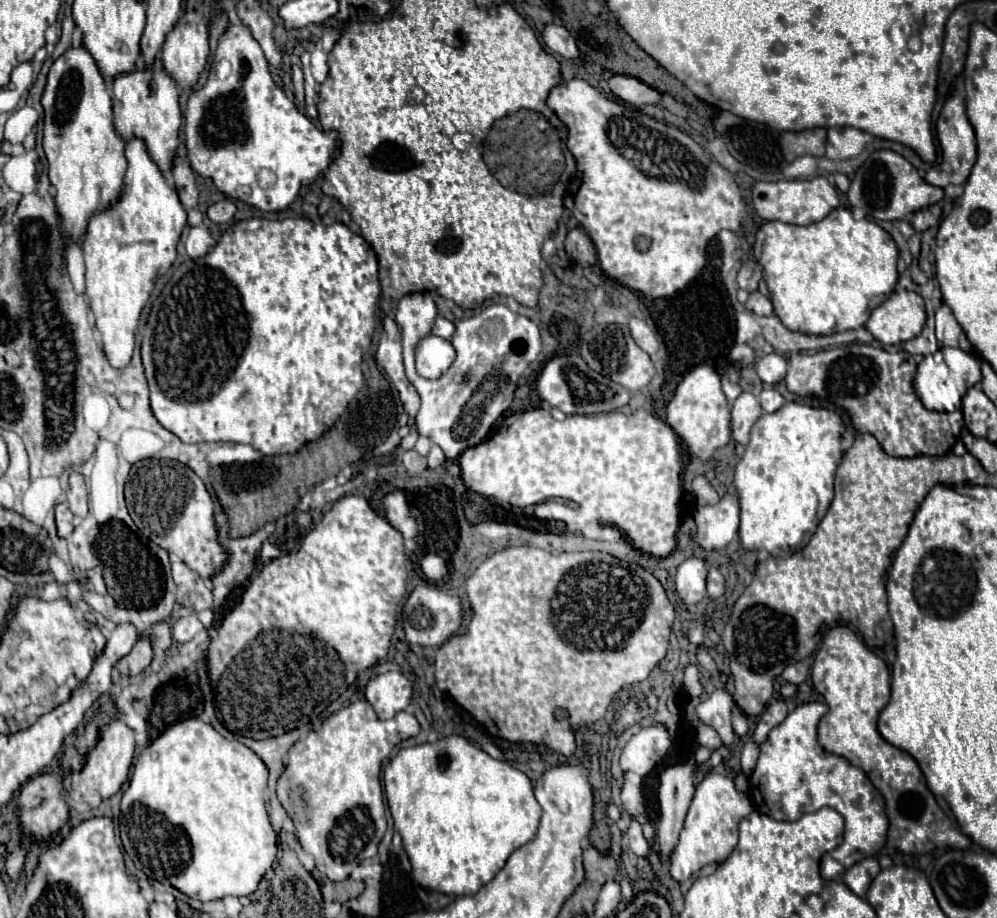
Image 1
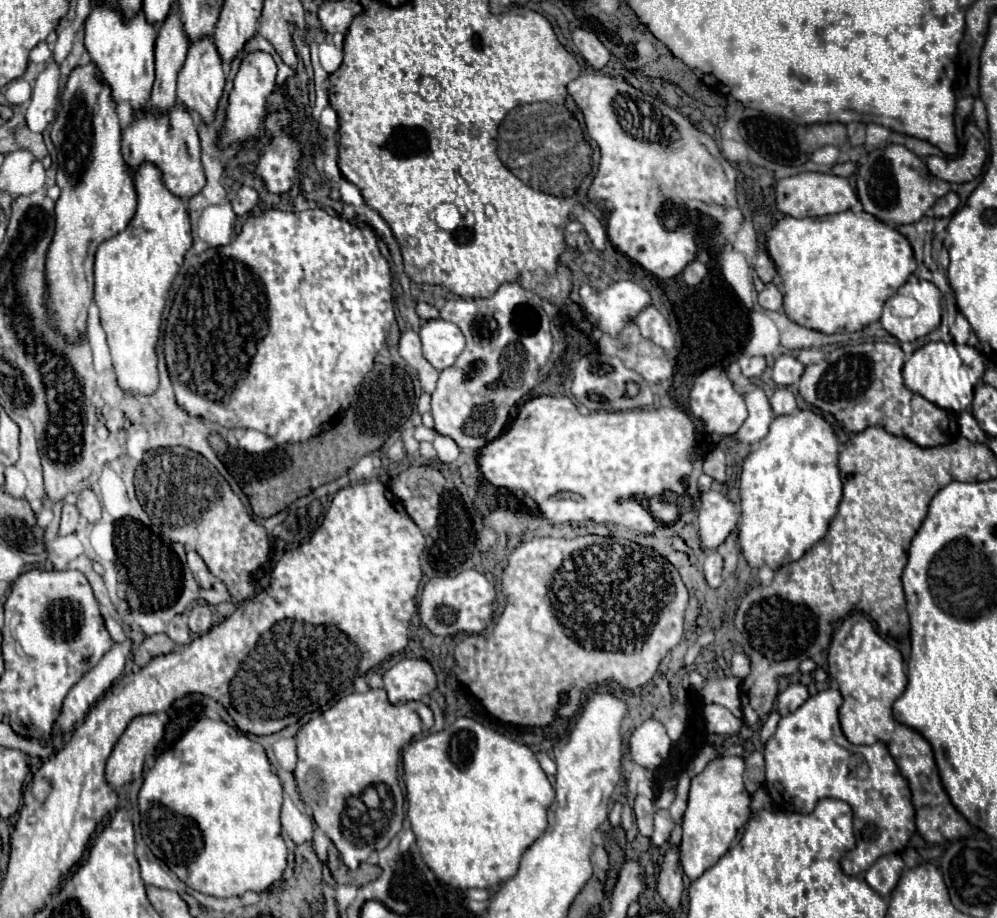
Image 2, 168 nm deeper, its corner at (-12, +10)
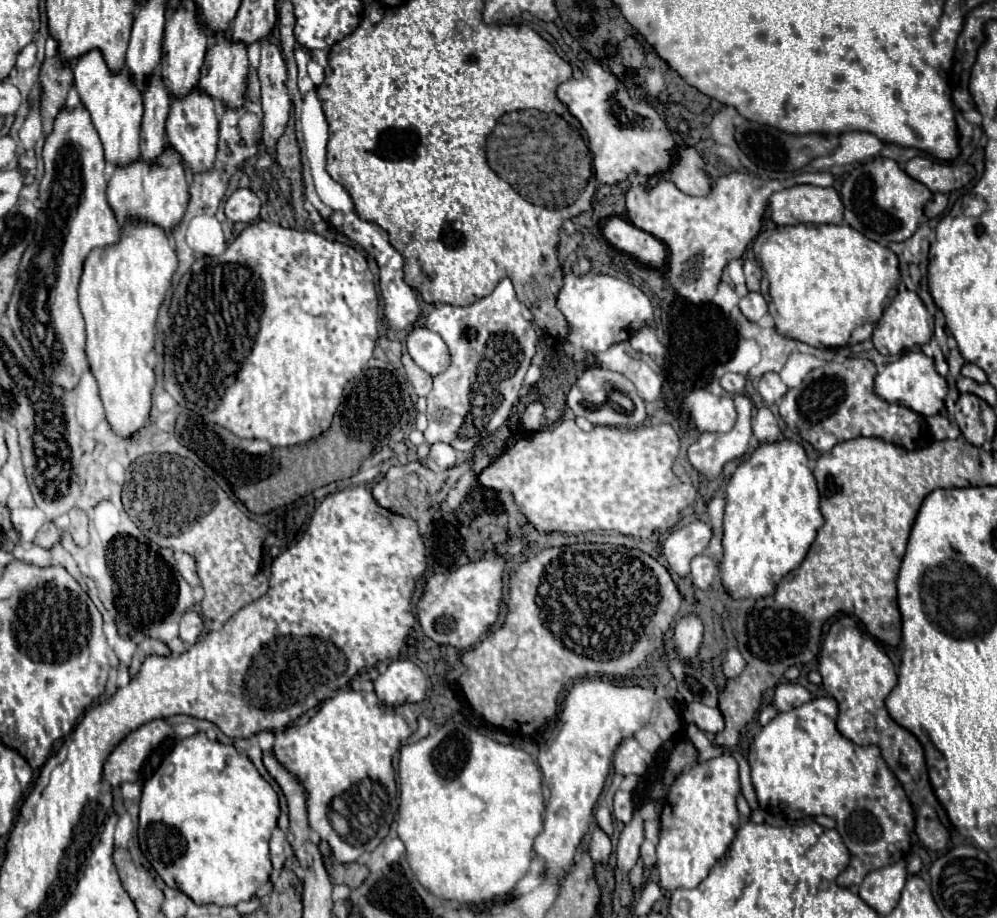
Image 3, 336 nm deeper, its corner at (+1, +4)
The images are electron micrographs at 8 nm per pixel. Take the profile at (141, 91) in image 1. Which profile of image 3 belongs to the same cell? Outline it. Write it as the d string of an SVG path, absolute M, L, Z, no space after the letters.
M167 146L155 162L139 158L127 166L115 166L107 186L107 200L115 210L115 216L121 226L129 216L137 216L159 224L165 232L171 232L171 228L179 224L189 204L189 180L179 152L173 146Z

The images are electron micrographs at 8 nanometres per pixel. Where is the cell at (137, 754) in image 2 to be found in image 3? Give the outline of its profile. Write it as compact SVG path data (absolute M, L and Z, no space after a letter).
M151 720L141 728L129 732L109 754L103 766L103 780L113 788L121 786L123 782L135 782L147 754L171 734L171 726L163 720Z

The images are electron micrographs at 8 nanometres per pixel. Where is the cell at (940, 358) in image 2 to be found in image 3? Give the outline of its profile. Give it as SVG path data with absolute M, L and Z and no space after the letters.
M909 350L905 352L899 360L889 362L875 378L875 392L885 398L887 402L899 402L905 404L907 408L915 410L917 414L923 414L925 418L941 414L945 410L945 402L947 402L947 392L949 392L949 384L947 384L947 376L941 376L935 370L935 362L933 358L925 356L921 350Z

